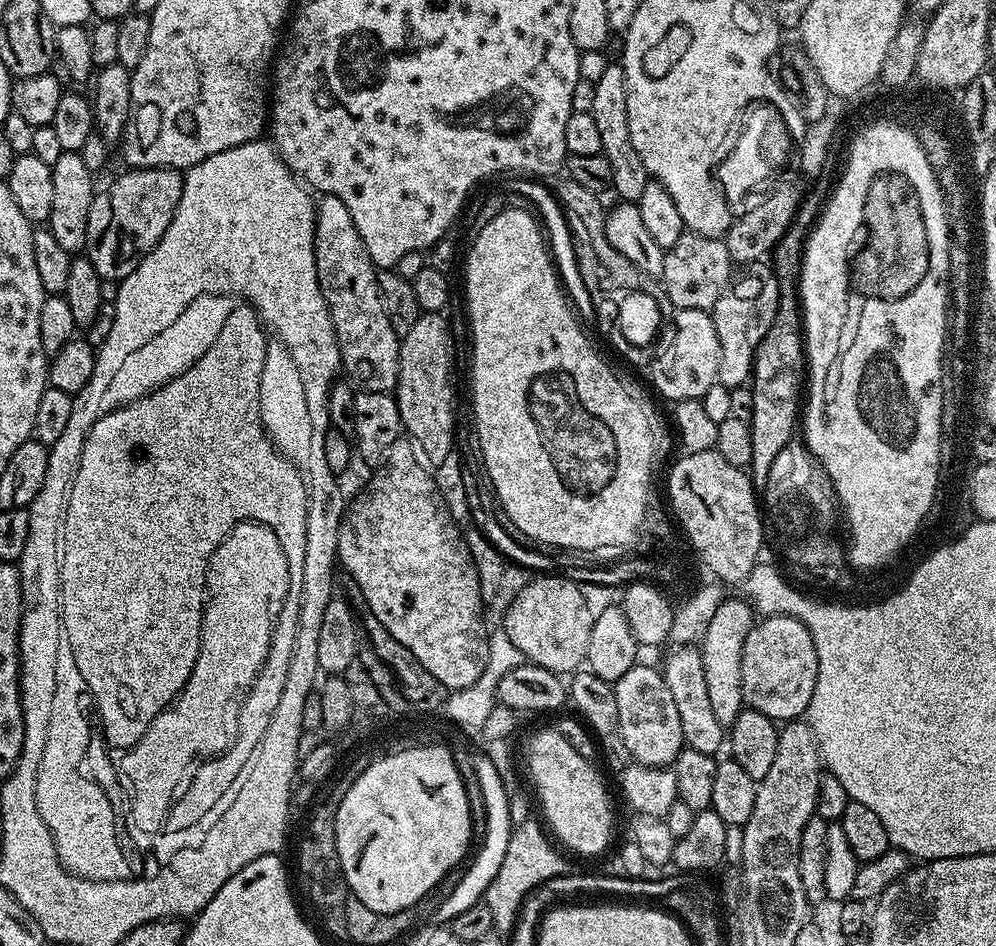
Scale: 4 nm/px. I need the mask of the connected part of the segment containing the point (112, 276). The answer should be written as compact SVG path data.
M128 168L124 173L105 190L104 193L93 195L92 205L88 211L88 221L86 222L86 258L94 266L94 270L98 270L100 279L105 282L119 282L125 280L130 273L136 269L142 262L142 258L146 258L146 254L150 254L150 250L162 238L162 234L166 234L166 226L170 226L170 222L174 218L174 210L178 210L180 199L182 198L182 186L184 185L184 172L174 168Z

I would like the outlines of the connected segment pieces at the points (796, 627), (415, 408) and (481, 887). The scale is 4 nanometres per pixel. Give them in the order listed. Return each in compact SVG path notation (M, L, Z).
M768 614L765 617L761 624L760 621L753 623L742 646L742 694L745 705L777 722L801 719L810 706L814 682L818 682L818 654L814 650L814 638L800 620L783 614Z
M438 312L423 313L418 322L414 322L414 326L410 326L410 330L402 337L398 382L394 393L407 439L412 441L419 455L432 466L445 461L446 456L454 451L452 439L456 436L456 416L452 413L452 328L446 317L447 315Z
M477 751L473 755L474 771L478 773L478 782L482 786L482 798L486 802L486 834L484 844L475 853L476 861L468 868L468 873L457 882L452 888L452 893L440 904L440 909L436 912L437 925L447 925L462 910L467 910L469 906L481 903L484 892L490 886L494 874L498 874L498 866L502 866L502 854L506 854L508 839L513 830L513 824L508 813L509 789L504 786L499 778L497 770L483 751Z

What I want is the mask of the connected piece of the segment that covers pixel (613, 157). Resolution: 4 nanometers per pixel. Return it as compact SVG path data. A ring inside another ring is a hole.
M609 62L602 78L594 84L594 106L591 111L594 123L602 137L602 152L614 173L611 191L617 192L624 202L637 202L642 197L642 190L650 181L646 166L642 166L642 158L638 158L638 150L634 150L634 142L630 142L630 118L626 118L626 74L620 62Z

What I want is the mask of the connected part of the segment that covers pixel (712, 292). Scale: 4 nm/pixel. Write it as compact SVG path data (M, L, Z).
M685 231L672 248L664 253L662 283L666 294L670 294L673 309L676 310L711 310L714 302L718 302L718 294L726 290L733 275L734 265L723 239L714 236Z

